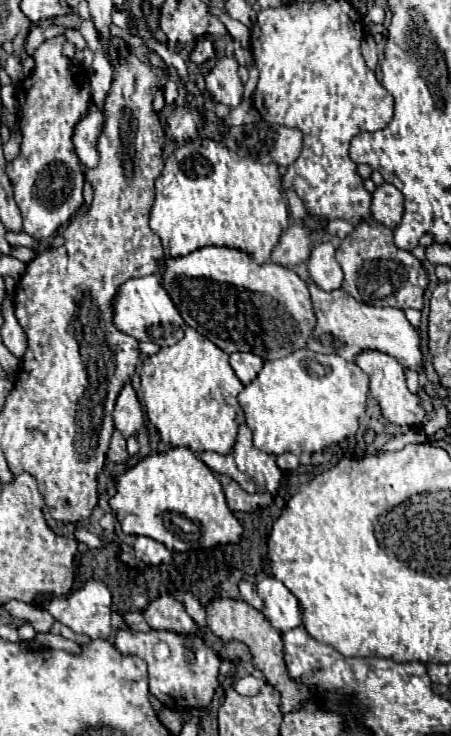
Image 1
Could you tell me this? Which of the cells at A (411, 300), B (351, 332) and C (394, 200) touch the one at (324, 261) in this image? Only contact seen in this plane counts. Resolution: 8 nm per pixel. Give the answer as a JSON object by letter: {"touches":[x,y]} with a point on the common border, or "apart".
{"A":{"touches":[340,266]},"B":{"touches":[322,288]},"C":"apart"}

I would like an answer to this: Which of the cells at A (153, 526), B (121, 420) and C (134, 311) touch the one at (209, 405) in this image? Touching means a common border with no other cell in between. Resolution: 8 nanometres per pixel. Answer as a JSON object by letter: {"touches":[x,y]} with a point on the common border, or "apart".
{"A":{"touches":[186,447]},"B":{"touches":[144,413]},"C":{"touches":[177,341]}}

